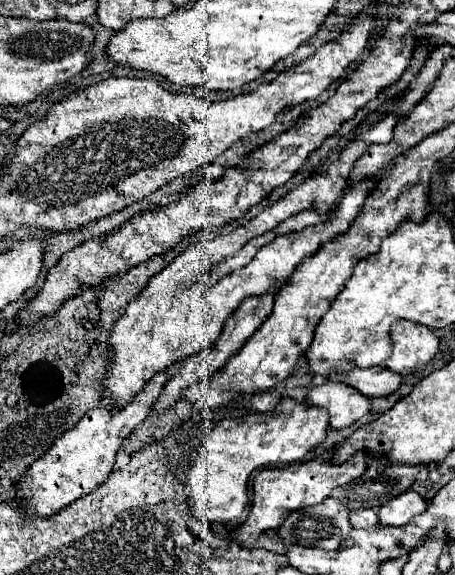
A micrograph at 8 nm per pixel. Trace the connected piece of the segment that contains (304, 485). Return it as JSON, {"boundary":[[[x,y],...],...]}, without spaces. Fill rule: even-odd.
{"boundary":[[[356,452],[352,458],[348,458],[340,466],[330,464],[326,458],[314,458],[308,462],[294,464],[294,466],[266,468],[266,470],[258,472],[254,478],[254,502],[250,508],[250,516],[246,518],[244,524],[240,524],[238,528],[234,528],[230,532],[230,538],[242,548],[250,548],[262,532],[266,532],[270,528],[272,530],[278,528],[290,512],[324,502],[336,486],[350,484],[350,480],[360,478],[364,470],[366,470],[366,454]]]}

